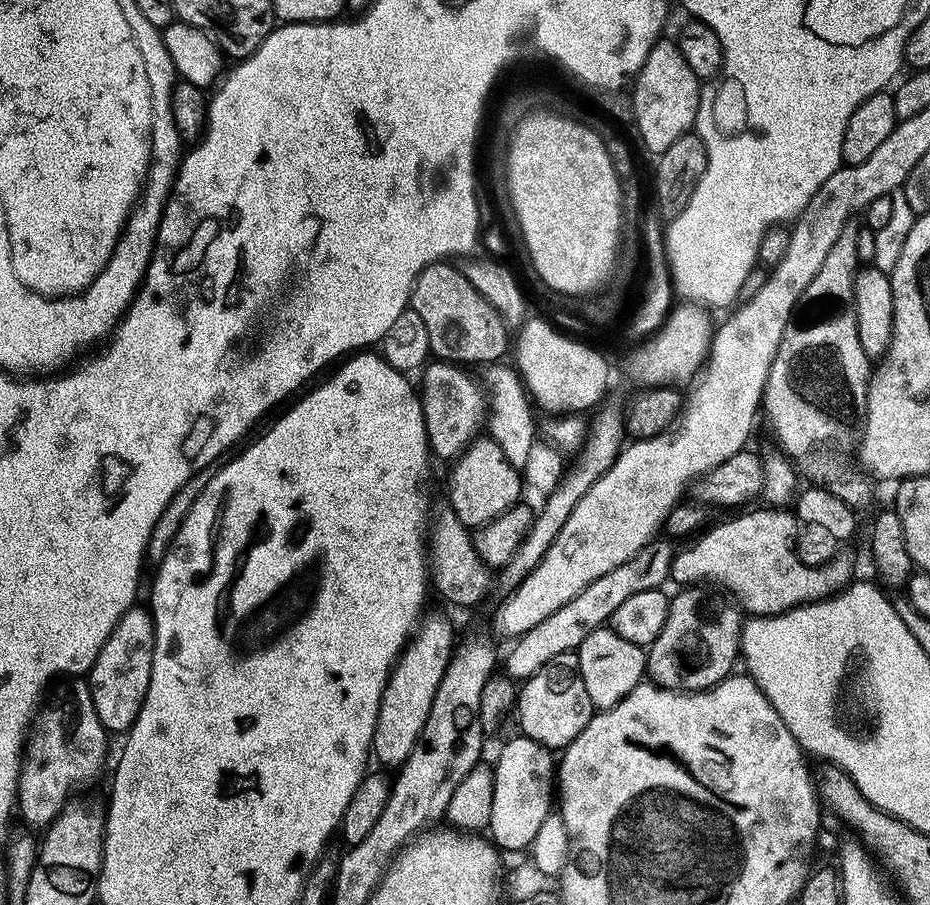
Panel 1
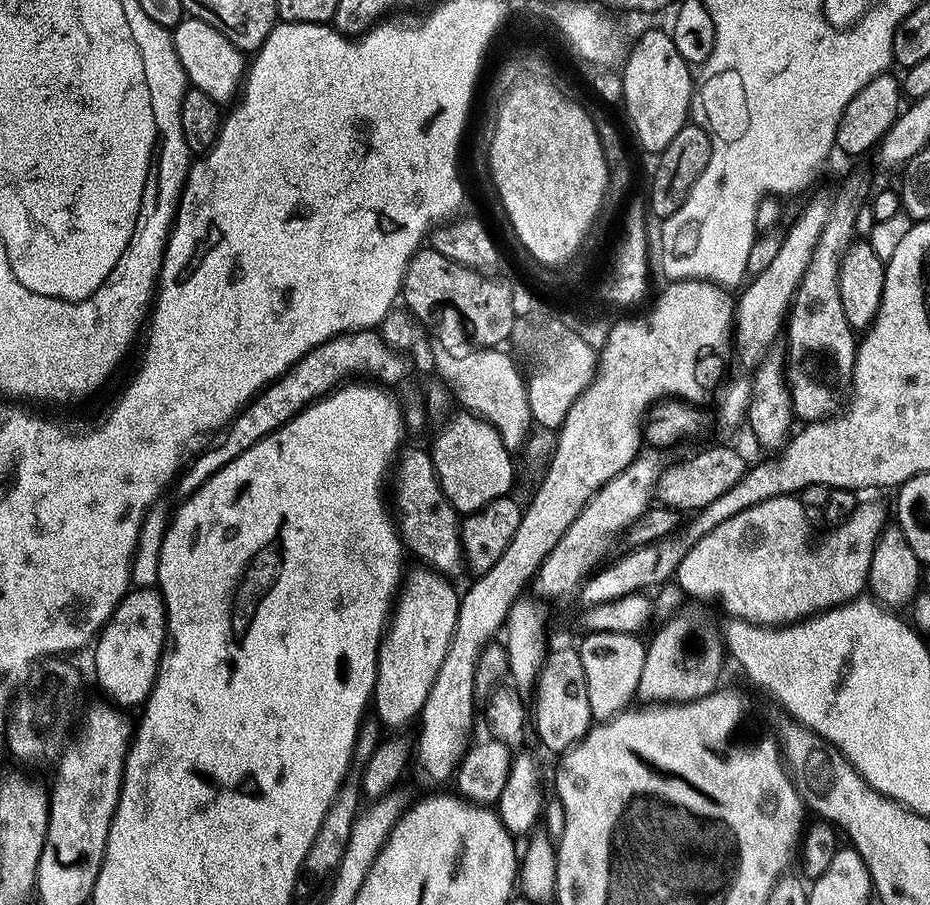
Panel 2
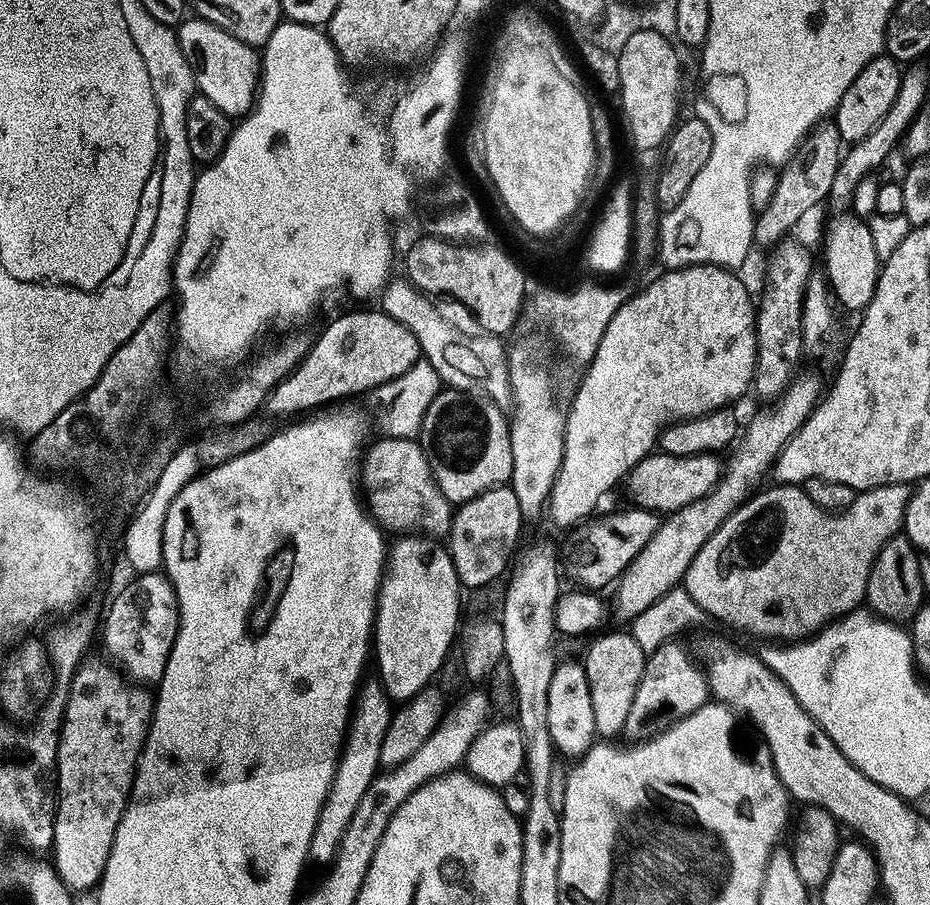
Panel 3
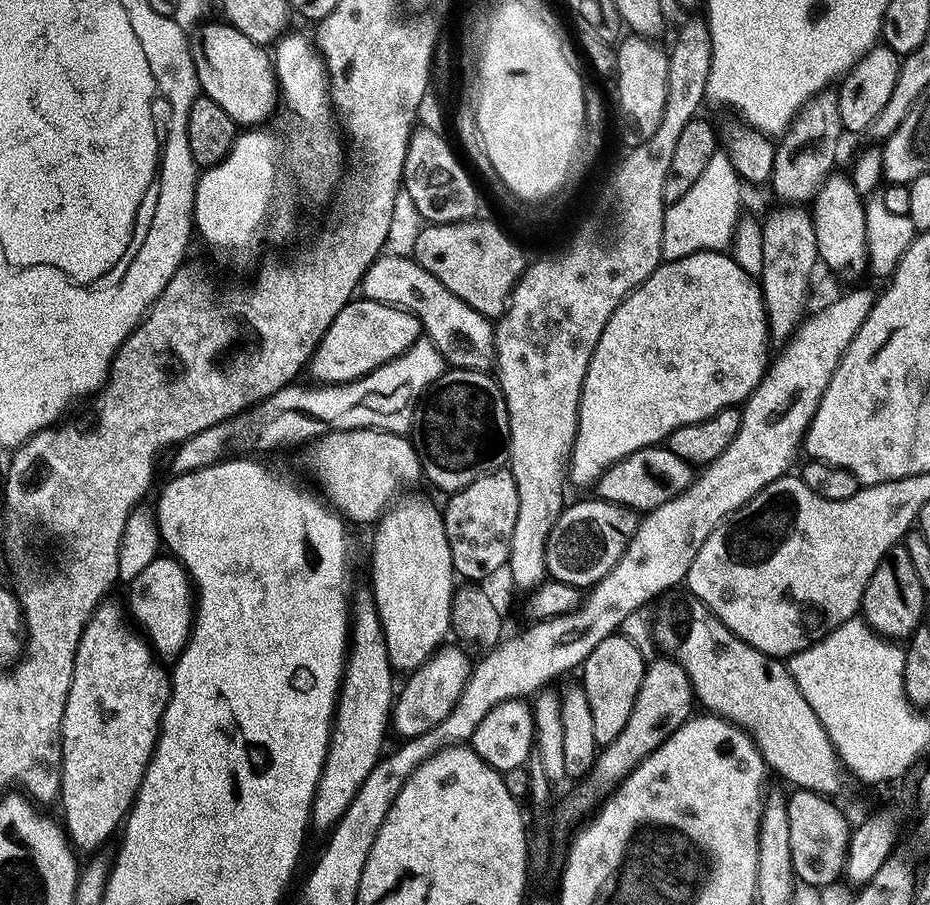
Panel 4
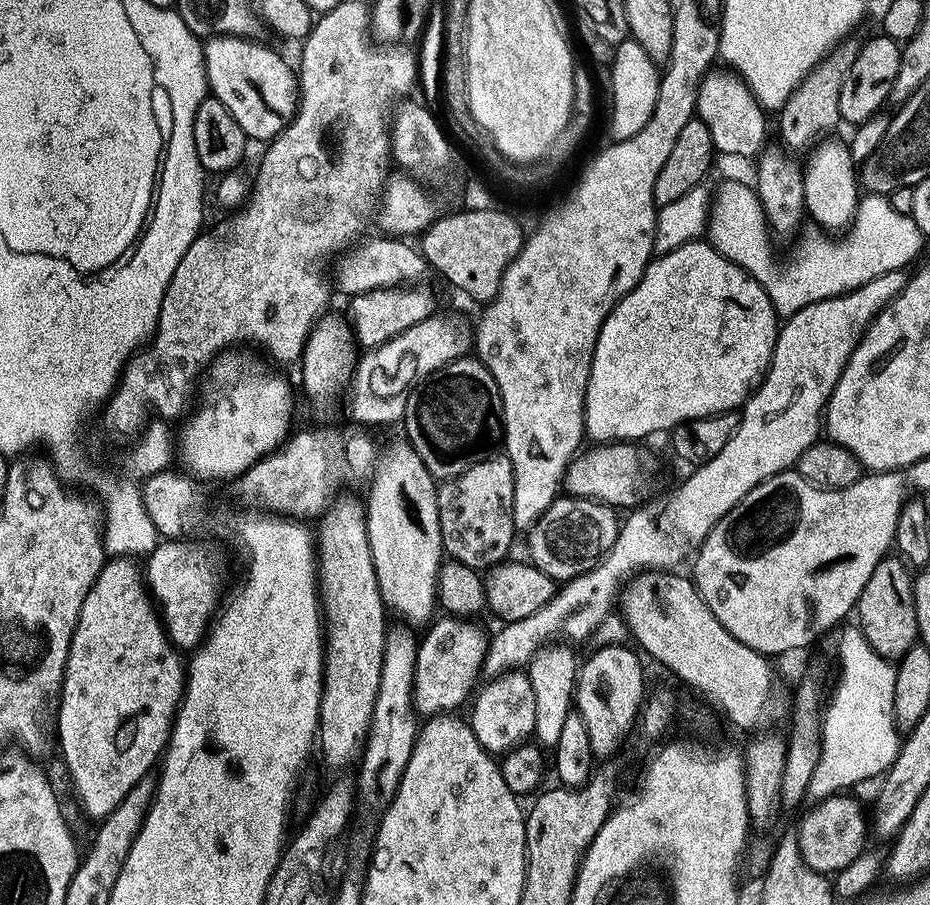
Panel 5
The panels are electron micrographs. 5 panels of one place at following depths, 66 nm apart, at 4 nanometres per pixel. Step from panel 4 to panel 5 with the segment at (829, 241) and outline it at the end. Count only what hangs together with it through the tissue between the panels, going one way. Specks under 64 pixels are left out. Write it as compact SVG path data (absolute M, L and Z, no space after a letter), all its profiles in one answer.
M832 138L821 139L819 143L811 149L808 157L812 157L809 158L808 165L803 165L802 171L807 215L810 217L810 220L812 216L813 222L816 223L813 225L819 226L829 233L836 234L851 225L854 214L856 213L858 203L858 164L857 161L852 159L847 143L842 142L842 144L835 144L835 142L830 139Z

